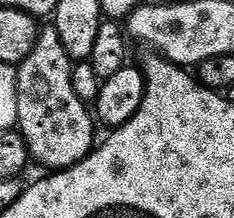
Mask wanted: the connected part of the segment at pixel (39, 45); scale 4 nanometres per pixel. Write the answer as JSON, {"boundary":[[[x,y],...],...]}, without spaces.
{"boundary":[[[52,24],[42,29],[35,44],[35,52],[27,56],[17,67],[17,87],[19,88],[19,116],[16,129],[25,138],[29,157],[34,163],[46,166],[46,171],[69,170],[93,153],[93,126],[95,118],[90,107],[79,100],[75,88],[71,88],[73,59],[67,56],[63,40]]]}

